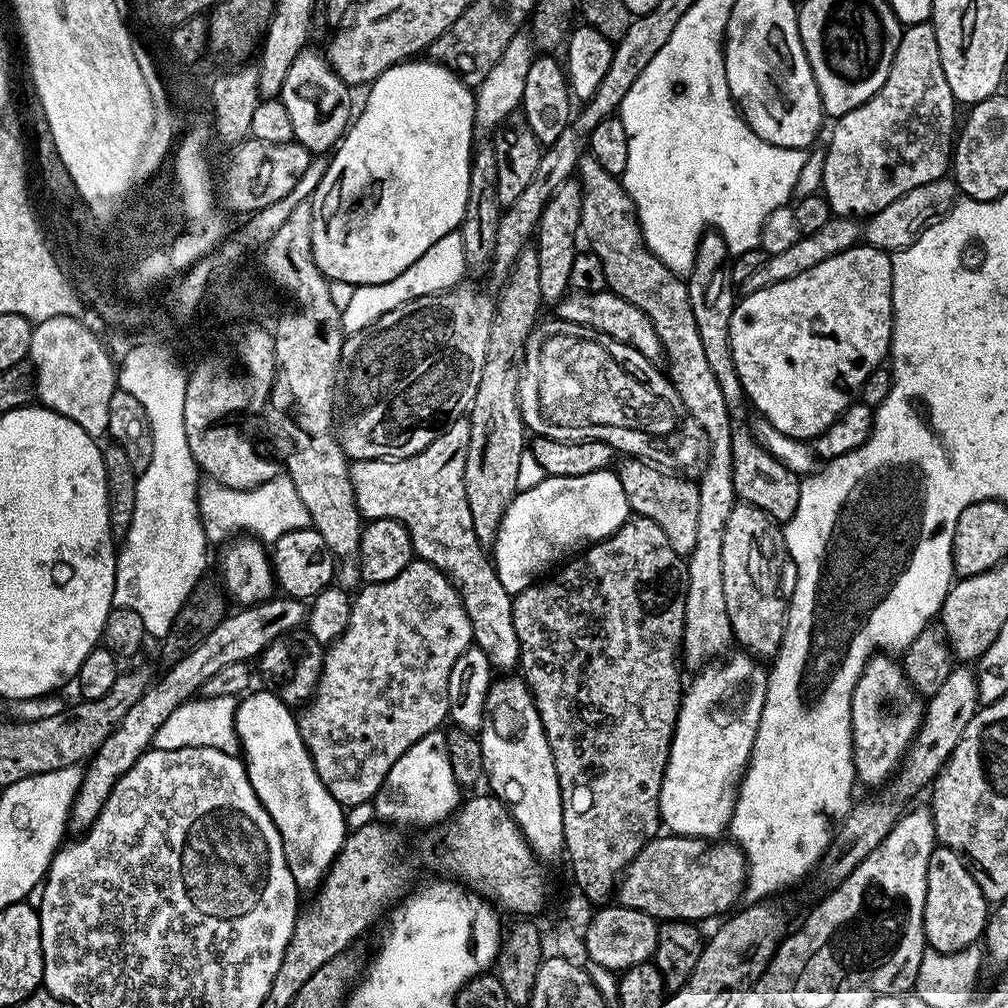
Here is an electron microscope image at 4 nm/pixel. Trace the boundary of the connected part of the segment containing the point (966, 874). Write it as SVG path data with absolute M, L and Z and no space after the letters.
M937 846L930 854L930 866L926 874L926 906L924 907L924 939L927 947L934 952L955 953L975 945L984 935L988 924L990 901L984 897L978 882L972 877L973 869L969 867L959 852L943 846Z

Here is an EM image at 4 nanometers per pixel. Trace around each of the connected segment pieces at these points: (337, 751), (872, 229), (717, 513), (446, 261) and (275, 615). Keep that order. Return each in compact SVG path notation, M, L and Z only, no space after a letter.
M413 559L412 564L406 566L402 574L398 574L398 578L390 578L390 582L364 584L355 593L350 622L343 634L324 648L324 665L320 671L320 681L316 683L316 691L312 693L312 699L298 712L302 742L314 762L314 770L318 770L318 778L322 778L322 786L330 790L330 794L338 803L342 806L364 804L367 800L369 803L382 786L386 774L390 774L390 766L394 766L394 762L398 762L398 758L402 758L402 754L406 754L406 750L410 750L414 742L426 738L426 734L437 731L441 727L440 723L448 720L450 669L454 666L454 662L458 662L458 654L462 654L462 650L473 647L473 644L470 618L460 600L460 593L444 573L439 572L433 564L428 564L425 560Z
M951 178L926 182L926 186L914 186L914 190L902 194L902 198L894 198L890 206L878 210L863 221L863 243L870 245L871 248L882 248L889 254L903 252L923 234L928 225L942 219L957 199L958 189L955 180Z
M591 154L580 157L578 179L582 194L582 214L580 215L582 236L589 240L591 251L596 252L601 259L605 271L607 291L626 298L626 302L634 302L642 314L650 318L654 330L658 330L658 338L664 347L663 359L668 360L666 375L672 381L678 398L686 406L686 410L702 426L708 443L708 458L703 461L702 471L698 476L698 539L694 542L694 550L686 558L688 569L688 589L686 590L686 610L684 611L684 635L682 637L682 660L700 670L723 657L728 647L733 647L734 633L730 626L730 618L726 614L726 594L722 594L722 534L726 534L726 521L730 518L730 510L738 503L734 490L734 474L732 473L732 429L734 421L728 413L726 398L722 398L722 386L718 386L718 378L714 378L714 370L710 370L710 362L706 362L706 353L702 351L702 337L698 334L698 322L694 322L694 310L690 310L687 283L676 273L671 272L648 249L648 243L640 229L636 218L636 205L628 196L623 183L617 177L611 176L595 160Z
M454 231L443 235L438 242L434 242L426 253L422 254L412 266L408 266L397 278L390 282L357 285L345 306L341 307L342 331L347 335L360 332L368 328L384 313L396 309L414 297L428 296L431 293L443 292L448 288L457 287L468 265L465 260L465 248L460 232Z
M271 598L258 604L237 607L237 612L229 611L224 620L218 622L218 626L214 626L214 630L210 630L210 634L206 634L206 638L202 638L194 650L190 650L190 654L175 661L169 667L172 669L161 680L159 677L126 712L126 718L122 718L110 738L106 738L95 756L87 761L82 786L72 803L70 828L73 833L88 831L98 818L102 806L106 806L106 798L110 798L110 790L114 790L118 778L122 778L122 774L126 774L126 770L138 762L141 754L152 748L152 739L158 726L162 726L162 722L166 722L166 718L170 718L178 706L199 693L204 684L214 678L218 670L222 670L222 666L255 661L266 650L266 646L270 646L270 642L297 631L305 623L306 604L303 599L279 599Z

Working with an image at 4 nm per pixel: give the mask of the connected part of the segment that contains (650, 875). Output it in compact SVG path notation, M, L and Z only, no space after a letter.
M657 834L646 846L642 846L640 853L628 863L628 869L618 881L615 899L620 906L648 914L657 922L666 920L701 922L700 920L708 920L711 916L723 917L731 913L744 896L744 885L748 883L748 863L743 850L734 842L720 843L724 842L705 843L695 836Z

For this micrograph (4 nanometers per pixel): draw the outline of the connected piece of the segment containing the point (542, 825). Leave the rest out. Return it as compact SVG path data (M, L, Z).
M516 674L493 679L484 711L484 727L478 733L487 791L508 808L522 830L533 856L561 855L564 852L562 794L554 770L554 754L544 733L542 718L532 701L532 689Z

